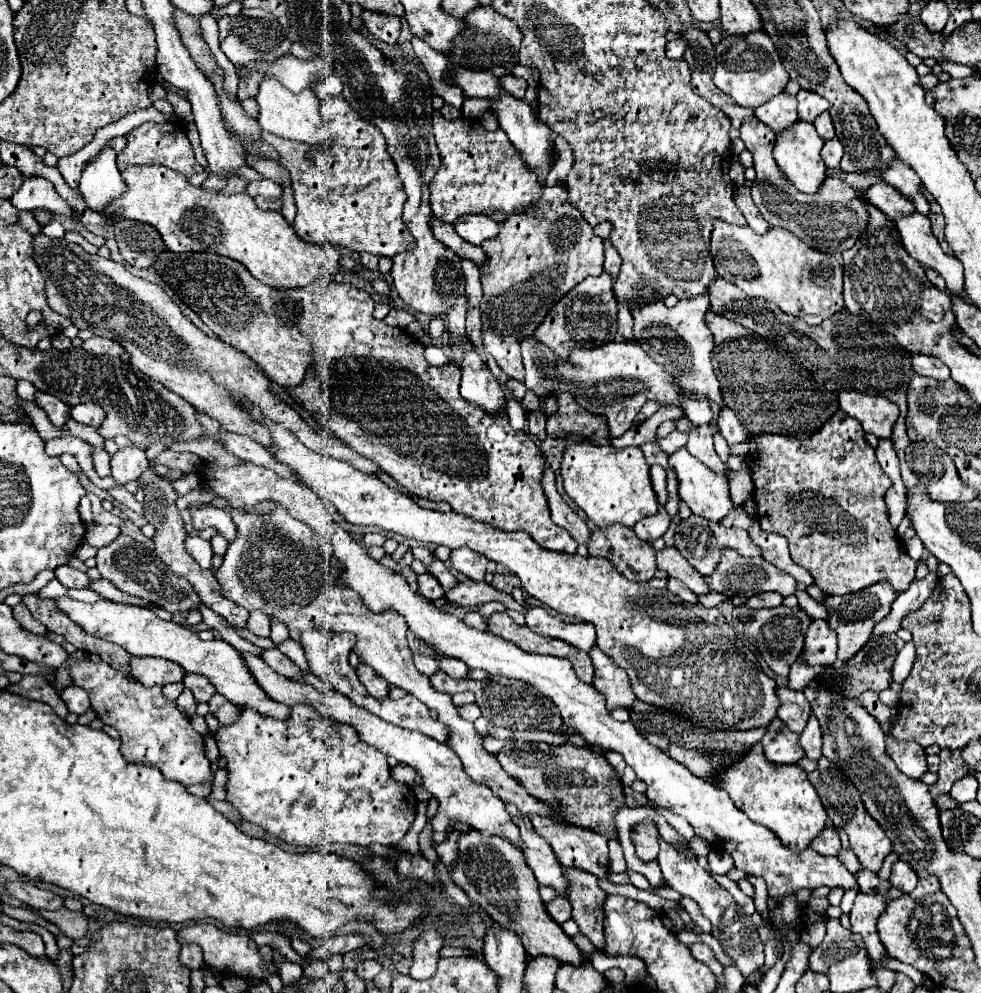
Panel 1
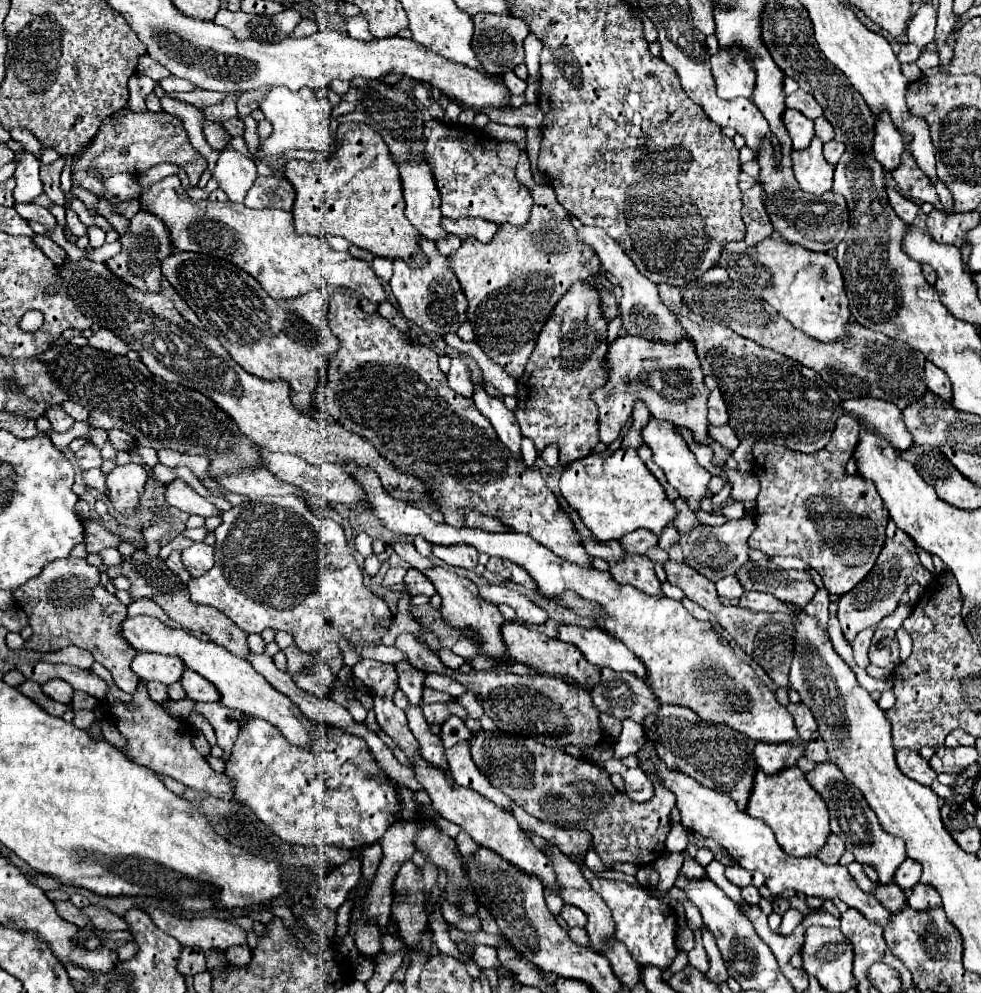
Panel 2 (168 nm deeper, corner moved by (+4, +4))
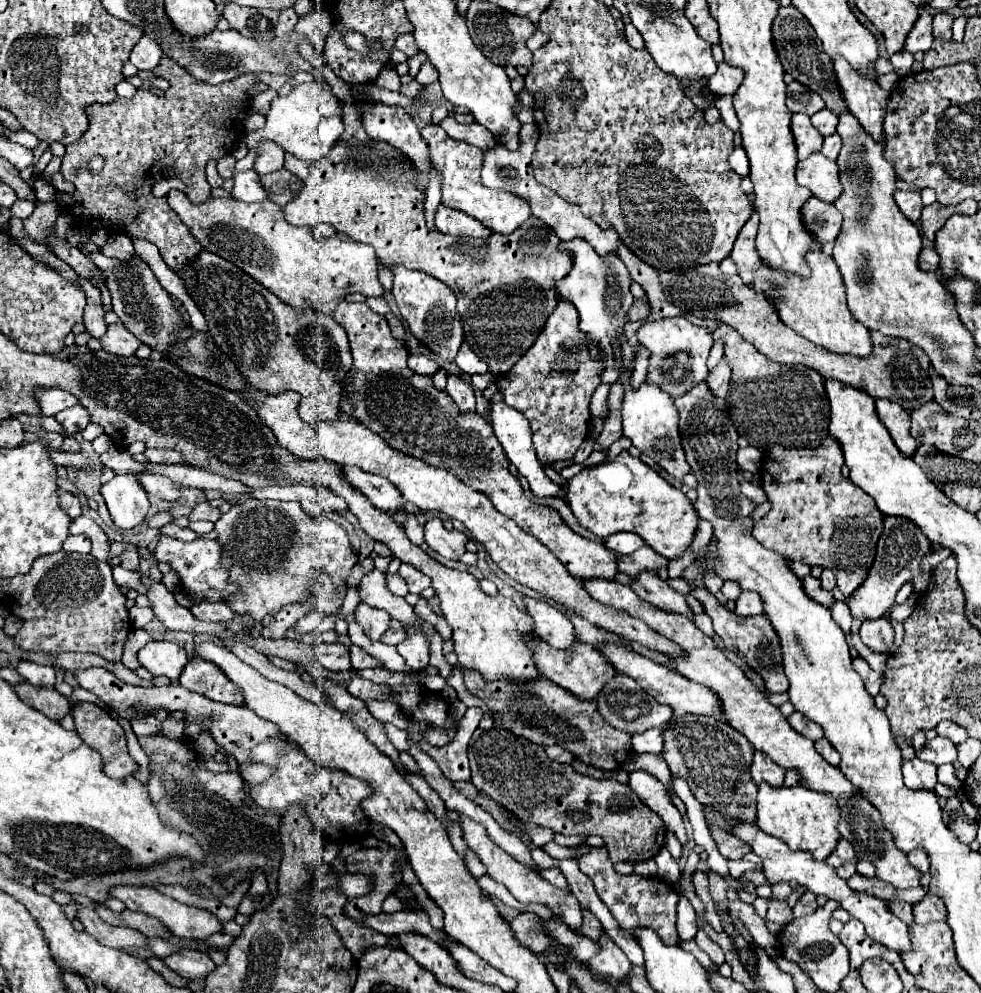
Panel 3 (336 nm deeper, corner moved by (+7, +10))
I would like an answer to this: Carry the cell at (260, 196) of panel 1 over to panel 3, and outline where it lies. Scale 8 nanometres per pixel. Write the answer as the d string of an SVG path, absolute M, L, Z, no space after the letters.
M286 168L260 176L260 182L262 182L264 190L268 192L268 198L280 206L294 200L296 194L302 190L302 180L298 176L294 176L292 172L288 172Z

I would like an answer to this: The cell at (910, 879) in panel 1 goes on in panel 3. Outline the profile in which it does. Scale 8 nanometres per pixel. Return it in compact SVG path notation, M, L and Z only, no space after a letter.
M916 848L912 852L908 852L908 862L918 868L922 874L926 874L930 870L930 862L928 862L928 854L924 854L924 850Z

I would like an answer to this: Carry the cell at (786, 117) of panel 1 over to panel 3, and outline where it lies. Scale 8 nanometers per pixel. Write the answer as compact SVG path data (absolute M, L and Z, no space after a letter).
M794 114L792 116L792 132L796 138L796 146L798 146L798 160L804 160L804 158L820 152L824 138L812 126L808 114Z

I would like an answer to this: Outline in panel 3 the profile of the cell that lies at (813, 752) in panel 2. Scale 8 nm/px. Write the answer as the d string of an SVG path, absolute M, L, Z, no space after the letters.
M822 738L822 740L816 742L816 752L818 752L826 762L830 762L832 766L838 766L838 764L840 764L840 754L834 750L834 746L832 746L826 738Z

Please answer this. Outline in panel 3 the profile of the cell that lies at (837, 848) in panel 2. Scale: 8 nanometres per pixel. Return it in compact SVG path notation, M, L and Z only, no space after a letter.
M842 838L842 840L838 842L836 850L828 856L826 864L834 866L834 868L838 868L838 866L842 866L842 864L846 864L846 862L852 862L852 860L856 860L854 848L852 848L852 844L850 844L848 840L844 840L844 838Z

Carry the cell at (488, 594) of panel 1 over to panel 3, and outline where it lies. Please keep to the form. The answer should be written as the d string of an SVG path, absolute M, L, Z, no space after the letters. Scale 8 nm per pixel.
M524 596L524 604L536 622L536 636L556 650L570 650L576 644L572 622L556 606L528 596Z

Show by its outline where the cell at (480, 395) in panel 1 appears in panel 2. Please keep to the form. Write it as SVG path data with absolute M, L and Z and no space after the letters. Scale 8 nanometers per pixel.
M479 382L475 386L473 402L475 402L477 410L491 422L491 426L495 428L499 440L507 448L511 448L515 458L519 458L521 456L521 432L519 432L519 424L515 420L515 414L505 408L503 400L487 394L485 382Z

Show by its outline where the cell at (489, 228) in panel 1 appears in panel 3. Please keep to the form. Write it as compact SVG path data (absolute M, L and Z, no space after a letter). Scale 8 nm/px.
M438 206L436 210L436 228L444 234L452 234L452 236L472 236L472 238L488 238L492 232L478 222L476 218L460 212L460 210L452 210L446 206Z

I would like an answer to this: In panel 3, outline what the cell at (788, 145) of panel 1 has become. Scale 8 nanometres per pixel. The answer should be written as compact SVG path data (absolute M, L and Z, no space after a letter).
M812 154L808 160L798 162L796 180L806 186L816 198L832 204L840 194L842 186L838 180L838 164L824 158L822 154Z

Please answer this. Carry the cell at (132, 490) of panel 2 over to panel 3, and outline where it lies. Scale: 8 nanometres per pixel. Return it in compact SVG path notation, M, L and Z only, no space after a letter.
M116 474L100 492L114 524L122 530L136 528L148 514L148 496L134 474Z

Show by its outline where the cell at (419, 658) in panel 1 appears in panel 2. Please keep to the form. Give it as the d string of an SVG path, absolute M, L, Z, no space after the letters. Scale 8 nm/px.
M379 644L379 646L373 646L373 648L367 648L367 650L355 650L361 658L373 658L373 660L379 660L379 662L387 662L387 664L397 664L401 660L407 660L407 654L397 650L395 646L385 646L385 644Z

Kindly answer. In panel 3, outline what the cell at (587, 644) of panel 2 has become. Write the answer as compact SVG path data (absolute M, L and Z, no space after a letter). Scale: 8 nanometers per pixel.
M608 644L600 646L598 650L616 668L616 672L634 678L652 698L656 698L660 704L670 706L672 712L674 712L674 716L694 714L694 716L710 716L710 718L716 718L720 722L726 722L724 720L724 710L720 708L720 698L718 698L718 694L712 688L708 688L704 684L696 684L696 682L692 682L692 680L676 674L674 670L668 670L666 666L656 664L654 660L650 660L650 658L634 652L634 650L628 650L628 648L624 650L622 646L608 646Z

